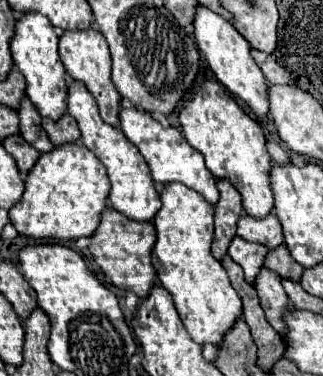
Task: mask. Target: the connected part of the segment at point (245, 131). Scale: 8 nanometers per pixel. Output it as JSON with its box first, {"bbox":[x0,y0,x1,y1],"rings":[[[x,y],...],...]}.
{"bbox":[180,80,274,218],"rings":[[[206,80],[200,88],[194,88],[194,96],[180,108],[180,126],[192,148],[204,154],[206,168],[216,178],[226,178],[240,192],[244,212],[262,218],[274,208],[274,196],[268,182],[270,154],[266,150],[266,138],[262,128],[234,102],[222,84]]]}

